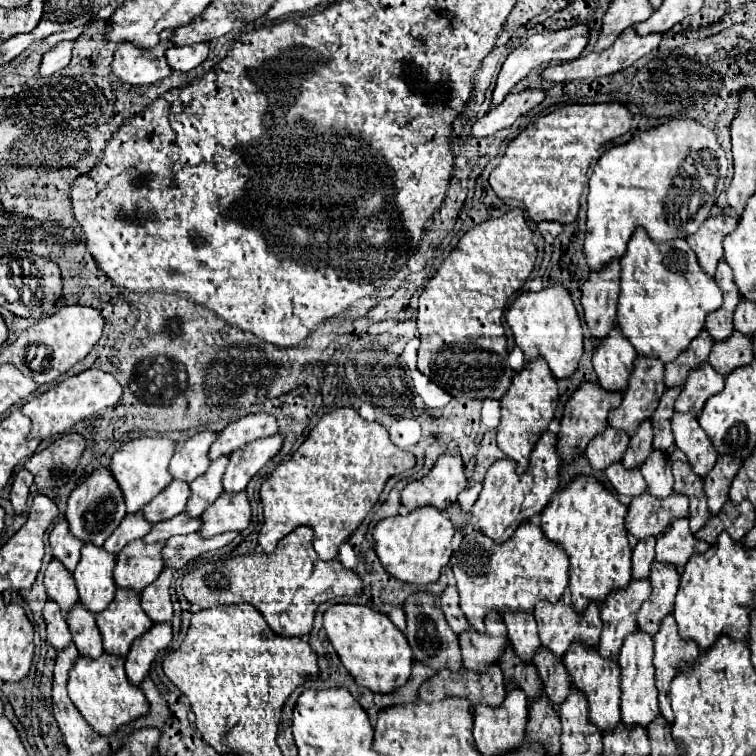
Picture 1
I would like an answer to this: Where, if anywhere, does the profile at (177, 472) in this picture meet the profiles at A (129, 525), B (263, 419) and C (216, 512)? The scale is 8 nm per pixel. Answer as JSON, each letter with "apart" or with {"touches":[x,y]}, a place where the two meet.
{"A":"apart","B":{"touches":[209,448]},"C":"apart"}

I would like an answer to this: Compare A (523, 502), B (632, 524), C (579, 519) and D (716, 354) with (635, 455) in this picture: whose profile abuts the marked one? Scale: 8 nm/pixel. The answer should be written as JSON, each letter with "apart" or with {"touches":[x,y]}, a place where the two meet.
{"A":"apart","B":"apart","C":"apart","D":"apart"}

